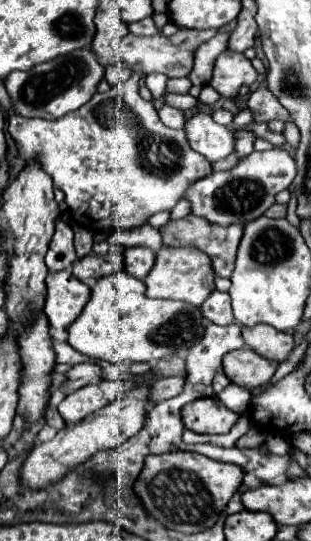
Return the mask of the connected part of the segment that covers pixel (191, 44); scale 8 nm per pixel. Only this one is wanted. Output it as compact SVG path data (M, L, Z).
M179 29L173 37L165 37L161 33L151 37L137 37L137 35L125 35L123 39L115 41L119 61L123 61L133 73L163 73L167 77L187 77L189 69L193 67L193 53L197 47L205 41L209 41L217 31L191 31L191 29Z

